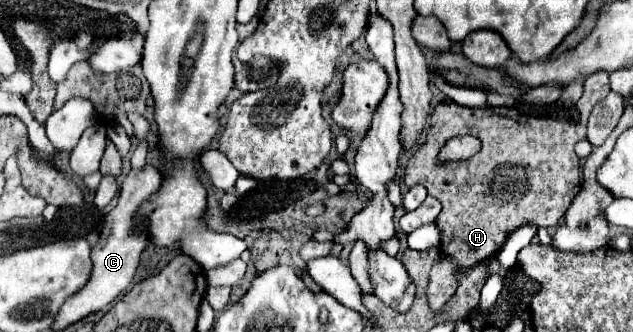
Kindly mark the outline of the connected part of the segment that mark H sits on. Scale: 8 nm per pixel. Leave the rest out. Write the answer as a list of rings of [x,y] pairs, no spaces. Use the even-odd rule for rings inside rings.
[[[591,74],[583,88],[583,96],[575,104],[575,122],[565,118],[531,116],[507,106],[465,108],[451,100],[443,100],[435,106],[427,142],[413,154],[405,168],[405,184],[409,188],[421,182],[427,192],[443,204],[443,210],[435,220],[441,236],[443,258],[431,268],[427,286],[427,304],[435,314],[441,314],[449,298],[455,294],[455,282],[459,282],[455,270],[459,270],[459,266],[475,266],[475,262],[495,256],[507,236],[527,222],[551,228],[563,218],[581,189],[581,160],[574,147],[585,138],[591,108],[611,92],[609,74]],[[465,134],[481,140],[481,150],[475,158],[437,166],[437,152],[445,140]],[[479,200],[483,200],[483,204],[479,204]]]

